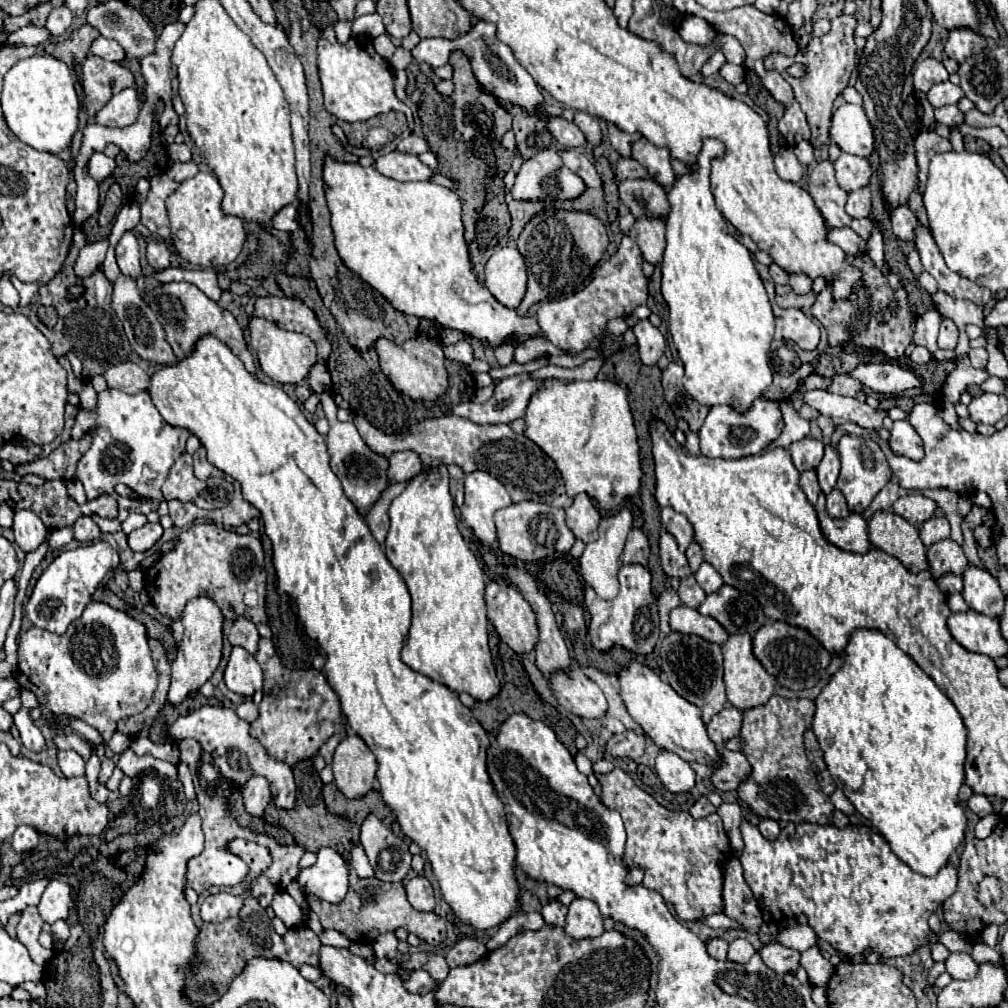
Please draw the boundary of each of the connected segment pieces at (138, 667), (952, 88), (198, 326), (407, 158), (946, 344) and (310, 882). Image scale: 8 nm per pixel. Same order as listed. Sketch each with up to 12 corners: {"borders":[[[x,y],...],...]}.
{"borders":[[[92,601],[30,627],[16,681],[42,721],[108,741],[158,685],[144,625]],[[950,81],[926,93],[934,109],[958,103],[964,91]],[[190,283],[160,285],[148,303],[176,359],[214,335],[254,373],[234,315]],[[390,151],[374,165],[398,181],[428,181],[416,155]],[[942,319],[938,347],[954,349],[958,327],[952,319]],[[330,847],[300,869],[304,893],[340,903],[350,885],[344,859]]]}

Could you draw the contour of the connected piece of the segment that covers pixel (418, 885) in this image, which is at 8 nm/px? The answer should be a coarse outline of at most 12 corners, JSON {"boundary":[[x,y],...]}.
{"boundary":[[426,877],[406,883],[408,901],[418,911],[434,911],[434,889]]}

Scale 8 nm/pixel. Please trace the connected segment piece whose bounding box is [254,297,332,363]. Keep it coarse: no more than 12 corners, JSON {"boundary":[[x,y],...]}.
{"boundary":[[258,297],[254,315],[308,335],[318,363],[332,351],[316,315],[300,299]]}

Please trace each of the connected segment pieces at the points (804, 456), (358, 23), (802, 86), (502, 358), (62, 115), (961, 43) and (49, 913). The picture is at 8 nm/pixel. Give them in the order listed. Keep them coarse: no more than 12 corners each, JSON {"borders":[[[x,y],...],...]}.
{"borders":[[[804,437],[790,445],[798,471],[814,469],[824,443]],[[378,13],[352,21],[354,37],[378,37],[384,23]],[[852,15],[812,37],[790,79],[814,149],[830,143],[834,99],[856,65]],[[512,343],[496,347],[496,359],[500,365],[512,363]],[[52,55],[4,77],[10,131],[58,155],[78,131],[80,101]],[[968,29],[950,31],[946,55],[958,63],[988,41]],[[52,879],[38,903],[46,923],[68,919],[70,887]]]}

